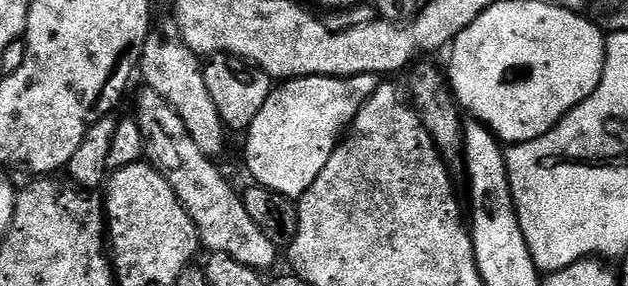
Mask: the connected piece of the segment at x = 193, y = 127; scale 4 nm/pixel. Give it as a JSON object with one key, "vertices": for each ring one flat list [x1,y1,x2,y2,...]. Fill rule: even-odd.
{"vertices":[[174,35,151,36,142,48,140,77,142,73,143,79,146,80,145,88,156,91,156,95,164,95,164,99,168,99,176,115,184,119,184,127,188,127,188,135,192,135,196,147,200,147,200,151,204,151,206,157,218,159,226,149,228,130,220,119,220,111,216,111,216,103,212,103,212,95,208,95,208,83,204,83,203,68,198,54]]}

